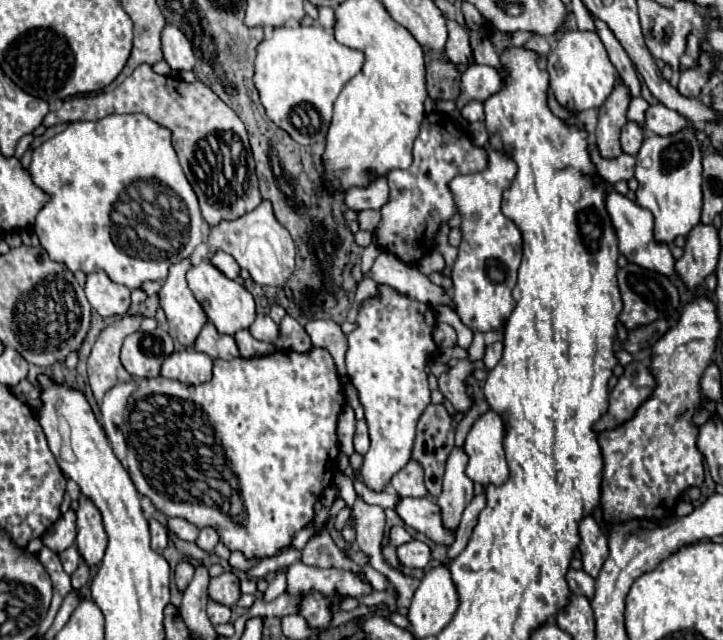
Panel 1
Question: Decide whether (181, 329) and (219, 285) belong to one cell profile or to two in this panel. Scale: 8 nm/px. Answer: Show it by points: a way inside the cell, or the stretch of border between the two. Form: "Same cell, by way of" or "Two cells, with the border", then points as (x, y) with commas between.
Two cells, with the border (194, 266), (191, 266), (186, 275), (187, 284), (197, 302), (203, 307), (208, 321)

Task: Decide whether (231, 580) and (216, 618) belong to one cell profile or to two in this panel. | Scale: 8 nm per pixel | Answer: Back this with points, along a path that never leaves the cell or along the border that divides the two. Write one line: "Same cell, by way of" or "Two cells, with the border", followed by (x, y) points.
Two cells, with the border (210, 599), (213, 600), (213, 602), (216, 602), (217, 604), (232, 607)

